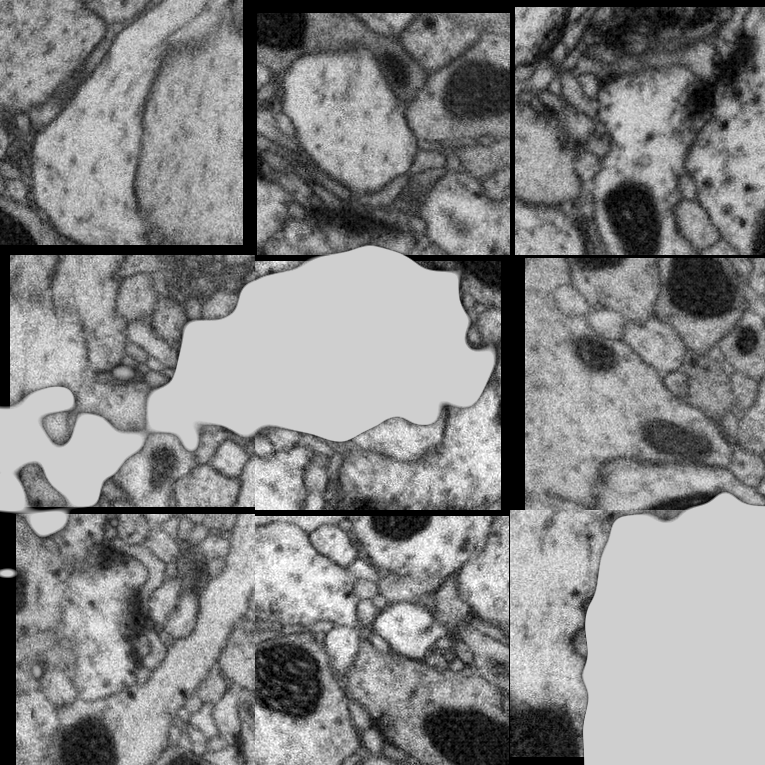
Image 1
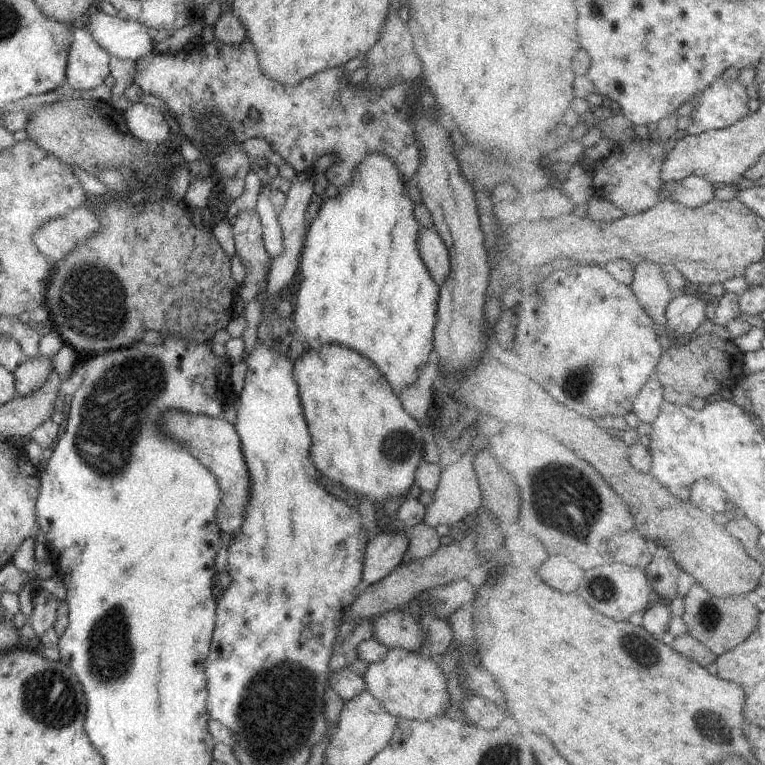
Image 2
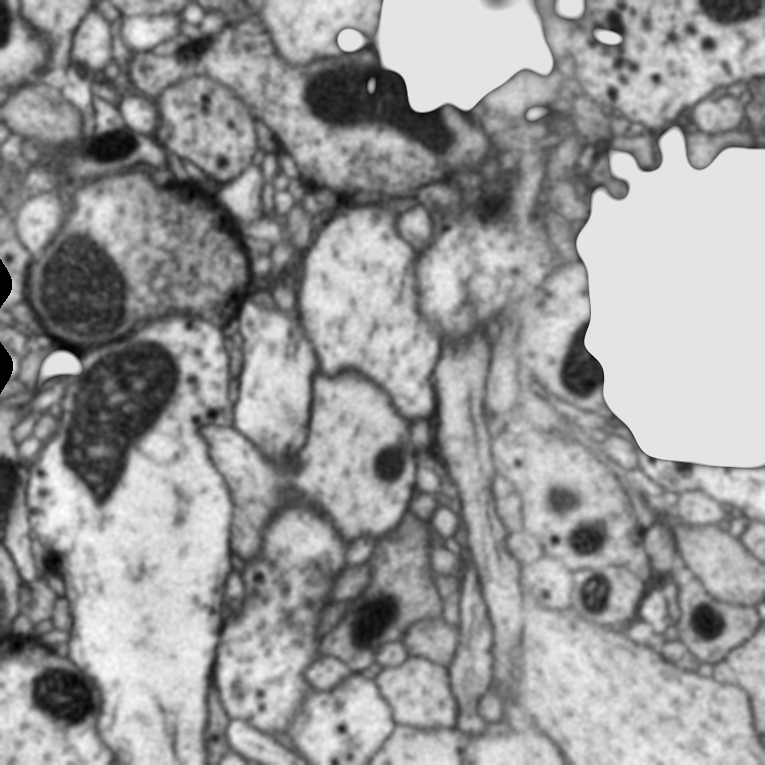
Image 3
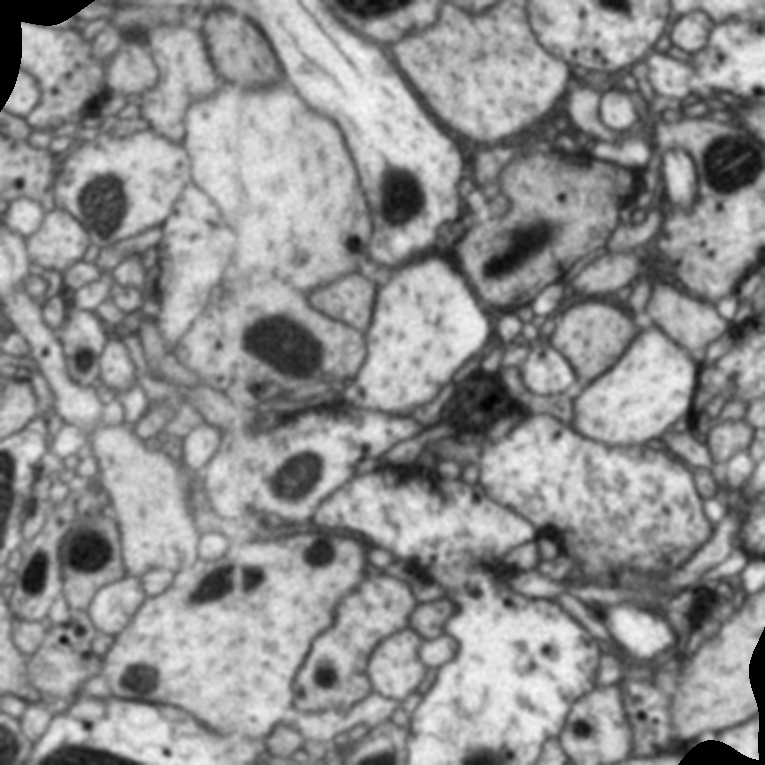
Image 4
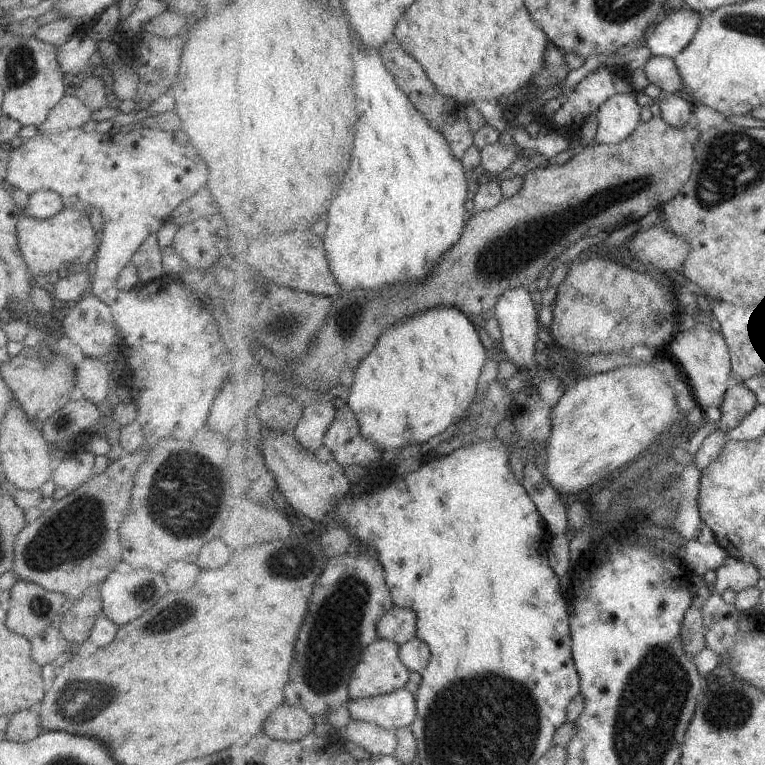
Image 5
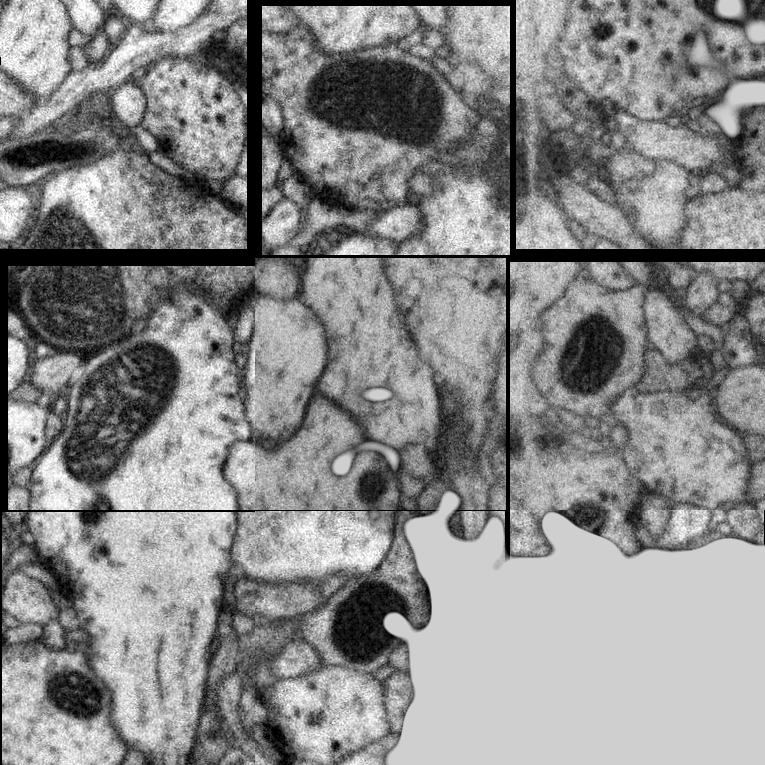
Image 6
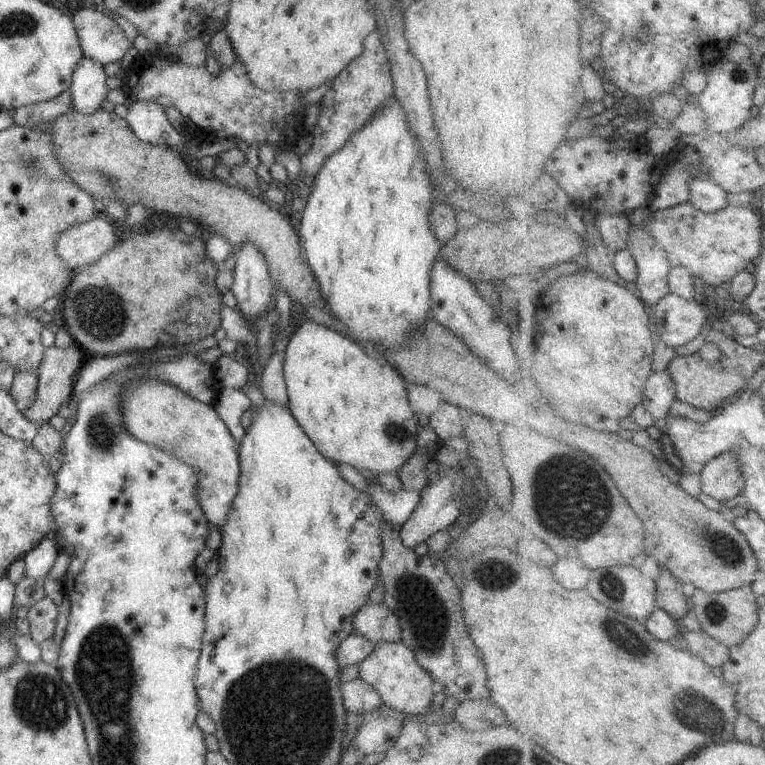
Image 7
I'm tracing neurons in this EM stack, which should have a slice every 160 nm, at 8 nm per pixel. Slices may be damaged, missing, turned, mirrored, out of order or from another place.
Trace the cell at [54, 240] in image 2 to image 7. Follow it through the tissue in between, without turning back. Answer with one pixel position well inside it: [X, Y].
[84, 243]

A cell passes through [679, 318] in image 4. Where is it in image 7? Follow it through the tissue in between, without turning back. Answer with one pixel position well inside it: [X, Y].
[58, 366]

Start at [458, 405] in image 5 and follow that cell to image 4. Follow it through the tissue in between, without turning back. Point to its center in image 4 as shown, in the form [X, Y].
[425, 325]

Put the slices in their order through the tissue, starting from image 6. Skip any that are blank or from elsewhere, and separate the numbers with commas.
6, 3, 2, 7, 5, 1, 4

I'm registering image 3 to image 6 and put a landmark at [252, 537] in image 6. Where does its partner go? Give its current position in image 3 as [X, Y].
[250, 535]

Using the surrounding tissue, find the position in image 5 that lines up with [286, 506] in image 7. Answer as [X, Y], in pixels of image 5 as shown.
[478, 506]

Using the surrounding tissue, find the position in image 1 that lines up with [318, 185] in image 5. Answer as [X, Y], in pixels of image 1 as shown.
[179, 174]

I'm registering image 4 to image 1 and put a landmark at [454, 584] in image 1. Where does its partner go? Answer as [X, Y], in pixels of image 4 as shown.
[563, 69]

